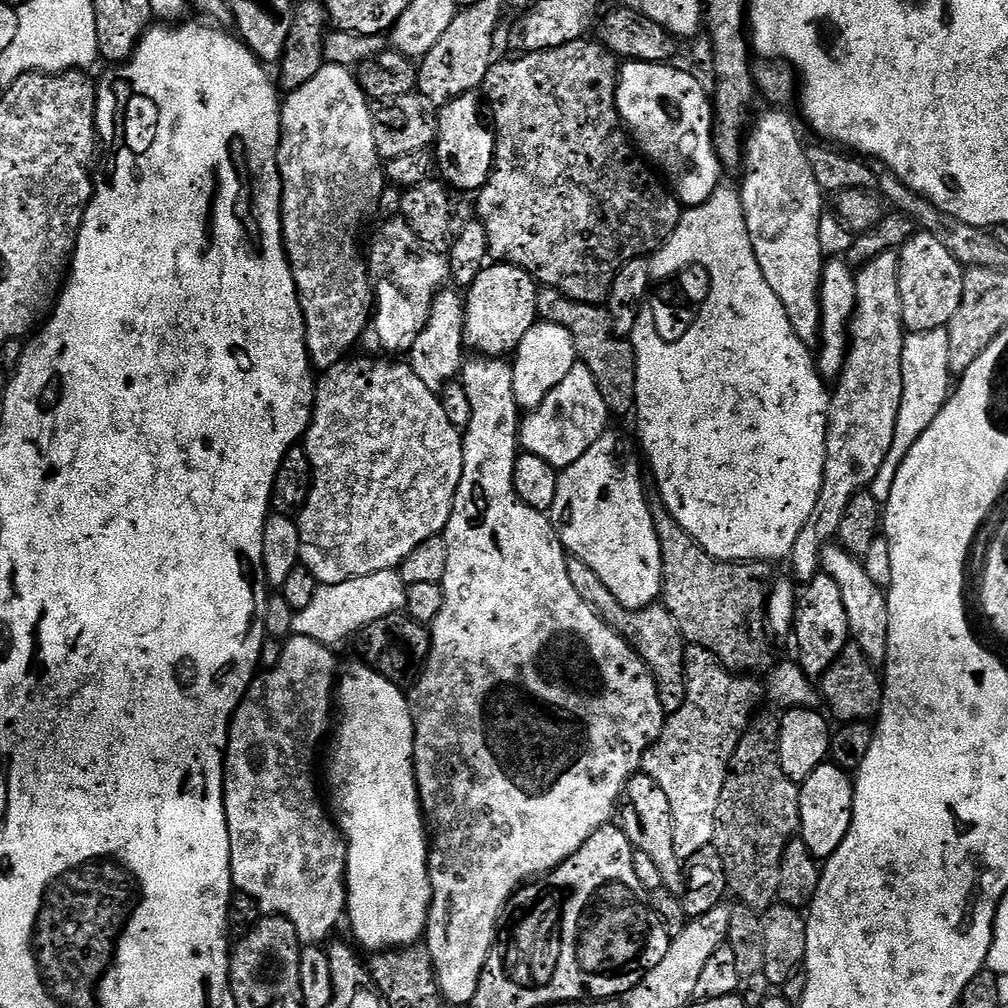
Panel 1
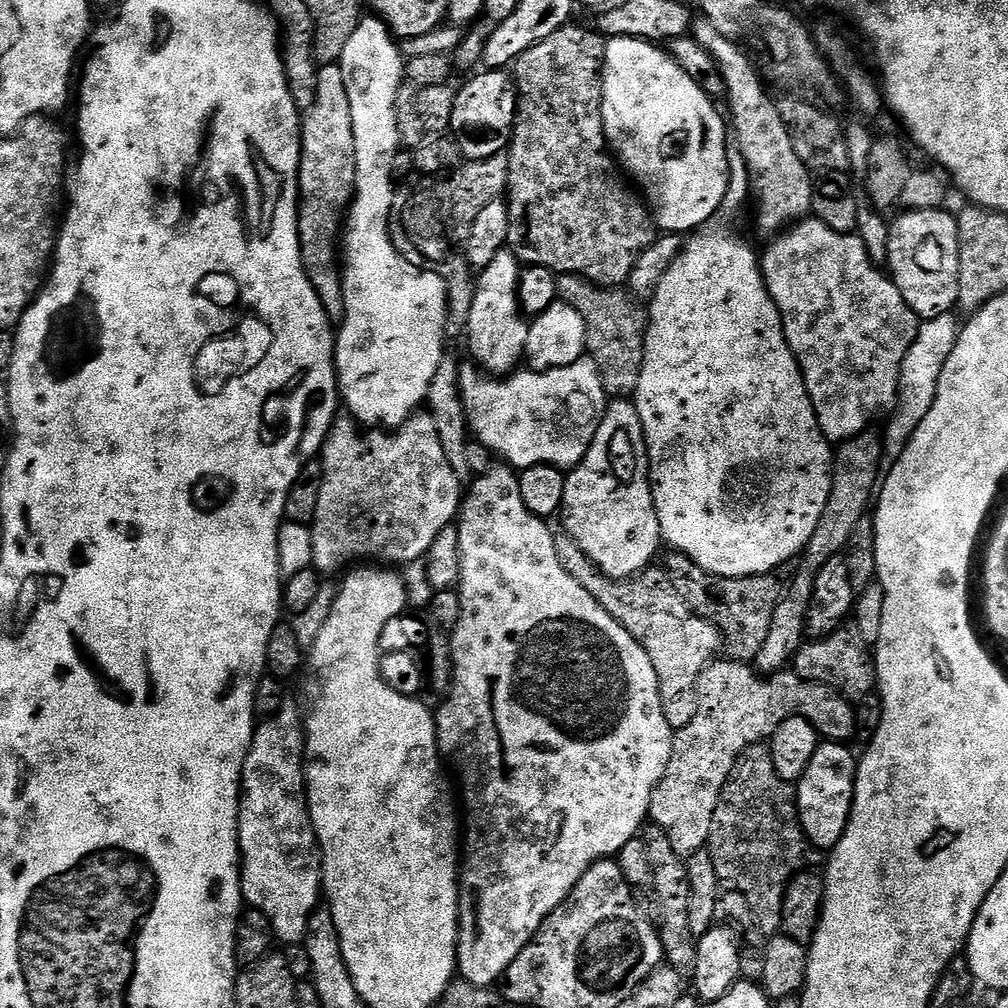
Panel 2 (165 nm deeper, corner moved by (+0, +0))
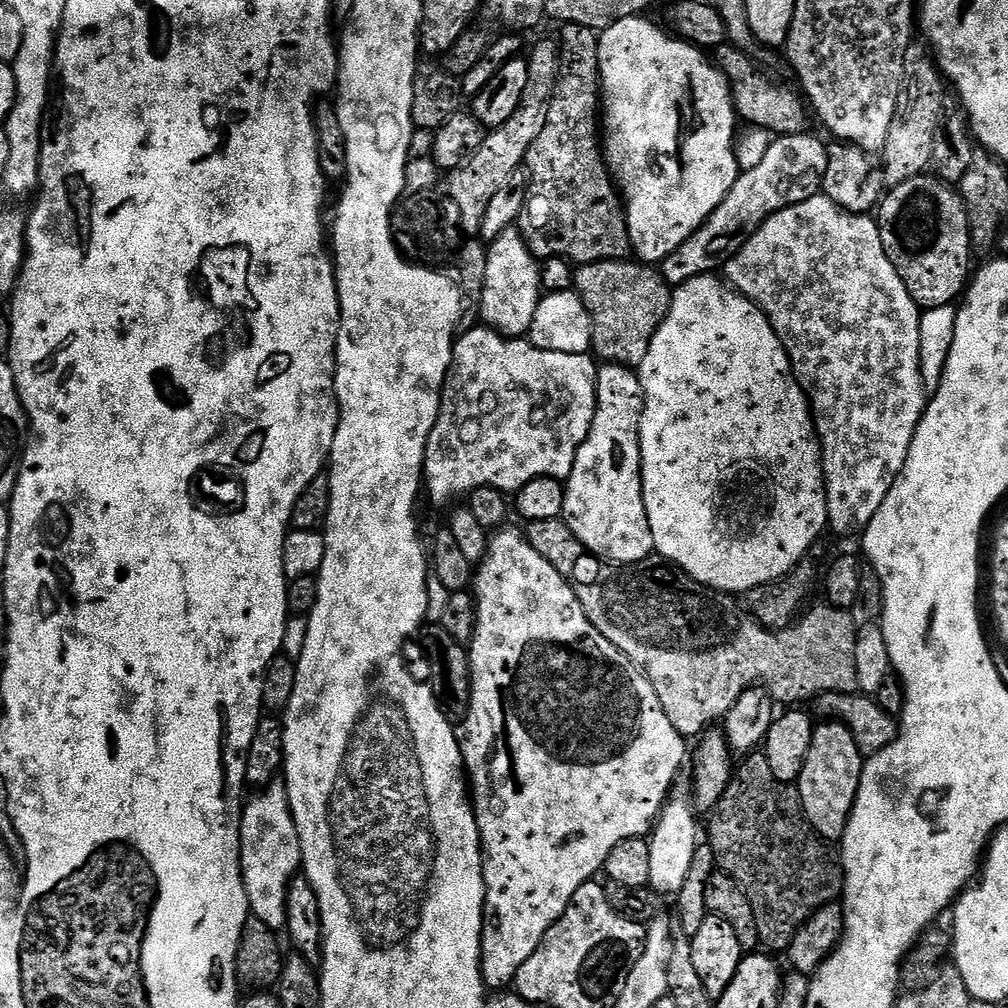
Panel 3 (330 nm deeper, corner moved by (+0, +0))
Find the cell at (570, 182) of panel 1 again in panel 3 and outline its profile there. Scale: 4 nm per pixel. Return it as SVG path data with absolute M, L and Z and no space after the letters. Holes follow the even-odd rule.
M568 24L565 27L562 48L565 53L572 52L572 69L556 85L556 93L548 106L546 126L542 134L534 138L526 161L526 183L528 197L518 221L520 233L528 244L533 256L541 261L551 256L560 256L571 260L573 265L593 264L599 260L627 260L632 252L632 243L628 233L628 218L624 215L622 197L608 172L602 151L602 120L600 63L598 46L600 37L597 29L584 28L580 24Z

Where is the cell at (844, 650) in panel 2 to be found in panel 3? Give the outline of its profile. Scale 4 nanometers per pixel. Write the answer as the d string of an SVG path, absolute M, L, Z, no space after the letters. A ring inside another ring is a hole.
M563 519L529 523L526 539L572 585L598 634L614 642L634 666L642 669L650 686L654 686L654 694L658 694L658 702L662 702L662 710L666 710L666 718L670 718L670 726L680 736L696 738L709 731L715 720L723 721L748 688L763 688L780 706L800 706L803 700L812 702L827 692L860 692L858 665L854 662L858 625L847 608L821 602L817 608L809 607L791 628L771 632L750 615L741 601L741 605L736 601L739 599L735 595L705 588L669 560L649 558L637 564L614 564L600 559L574 538Z

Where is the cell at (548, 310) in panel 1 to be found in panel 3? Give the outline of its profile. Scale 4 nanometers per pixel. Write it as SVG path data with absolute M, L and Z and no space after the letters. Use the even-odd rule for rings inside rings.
M632 258L599 260L593 264L581 264L574 272L574 291L590 314L591 351L604 364L621 364L633 370L639 369L640 364L646 358L646 350L650 350L650 342L654 334L660 329L660 323L666 318L672 305L673 289L660 277L659 271L655 267L637 262Z

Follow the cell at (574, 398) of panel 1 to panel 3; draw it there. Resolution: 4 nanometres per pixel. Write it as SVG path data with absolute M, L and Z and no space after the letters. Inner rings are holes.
M477 326L468 332L460 332L452 346L452 364L448 367L448 381L444 383L444 395L440 398L440 413L434 430L430 430L428 435L428 445L424 455L426 496L429 496L438 507L444 508L455 496L464 498L479 488L496 488L505 494L515 494L522 486L526 486L526 482L534 478L549 476L561 482L567 481L568 475L572 473L578 450L590 434L590 426L594 422L597 371L597 361L588 354L562 354L554 350L542 350L535 348L527 339L502 336L487 326Z

